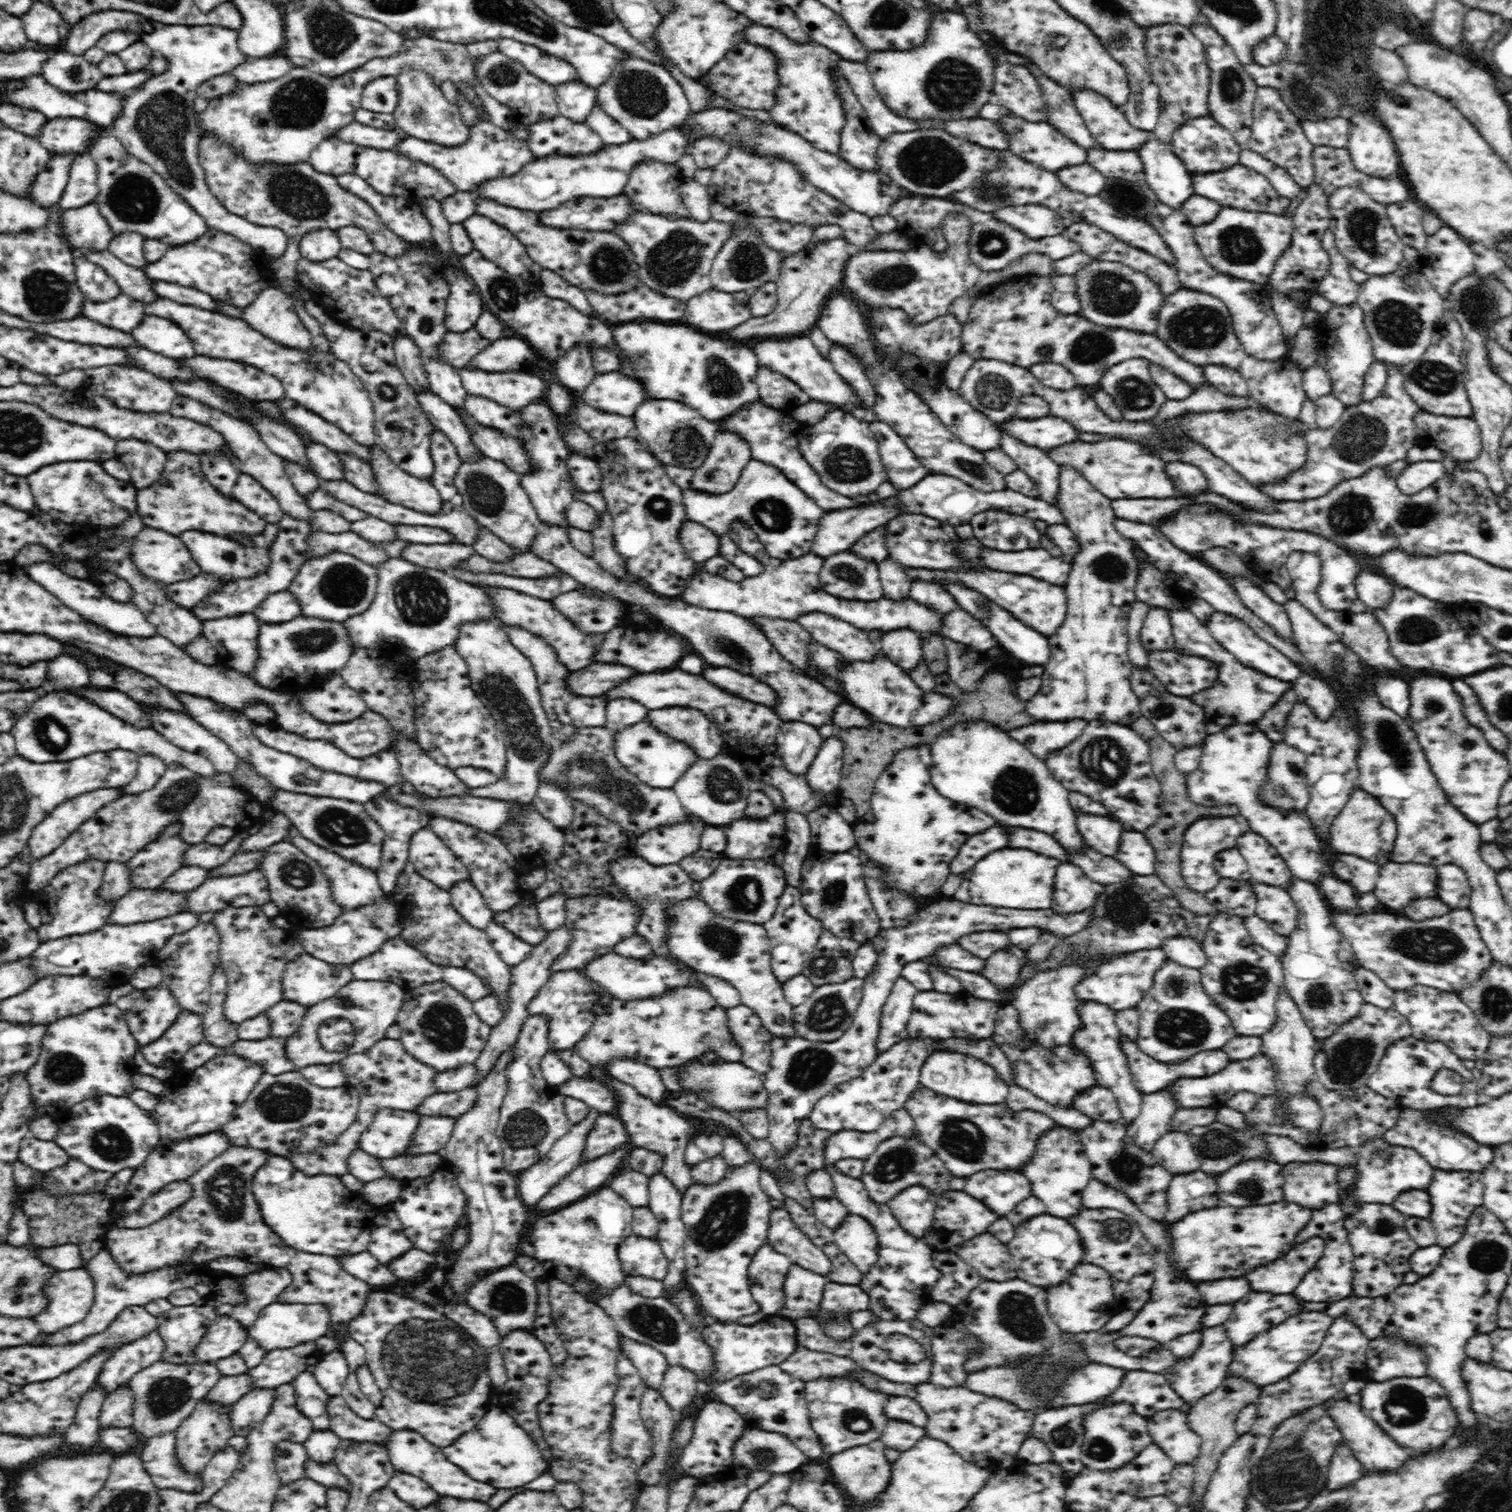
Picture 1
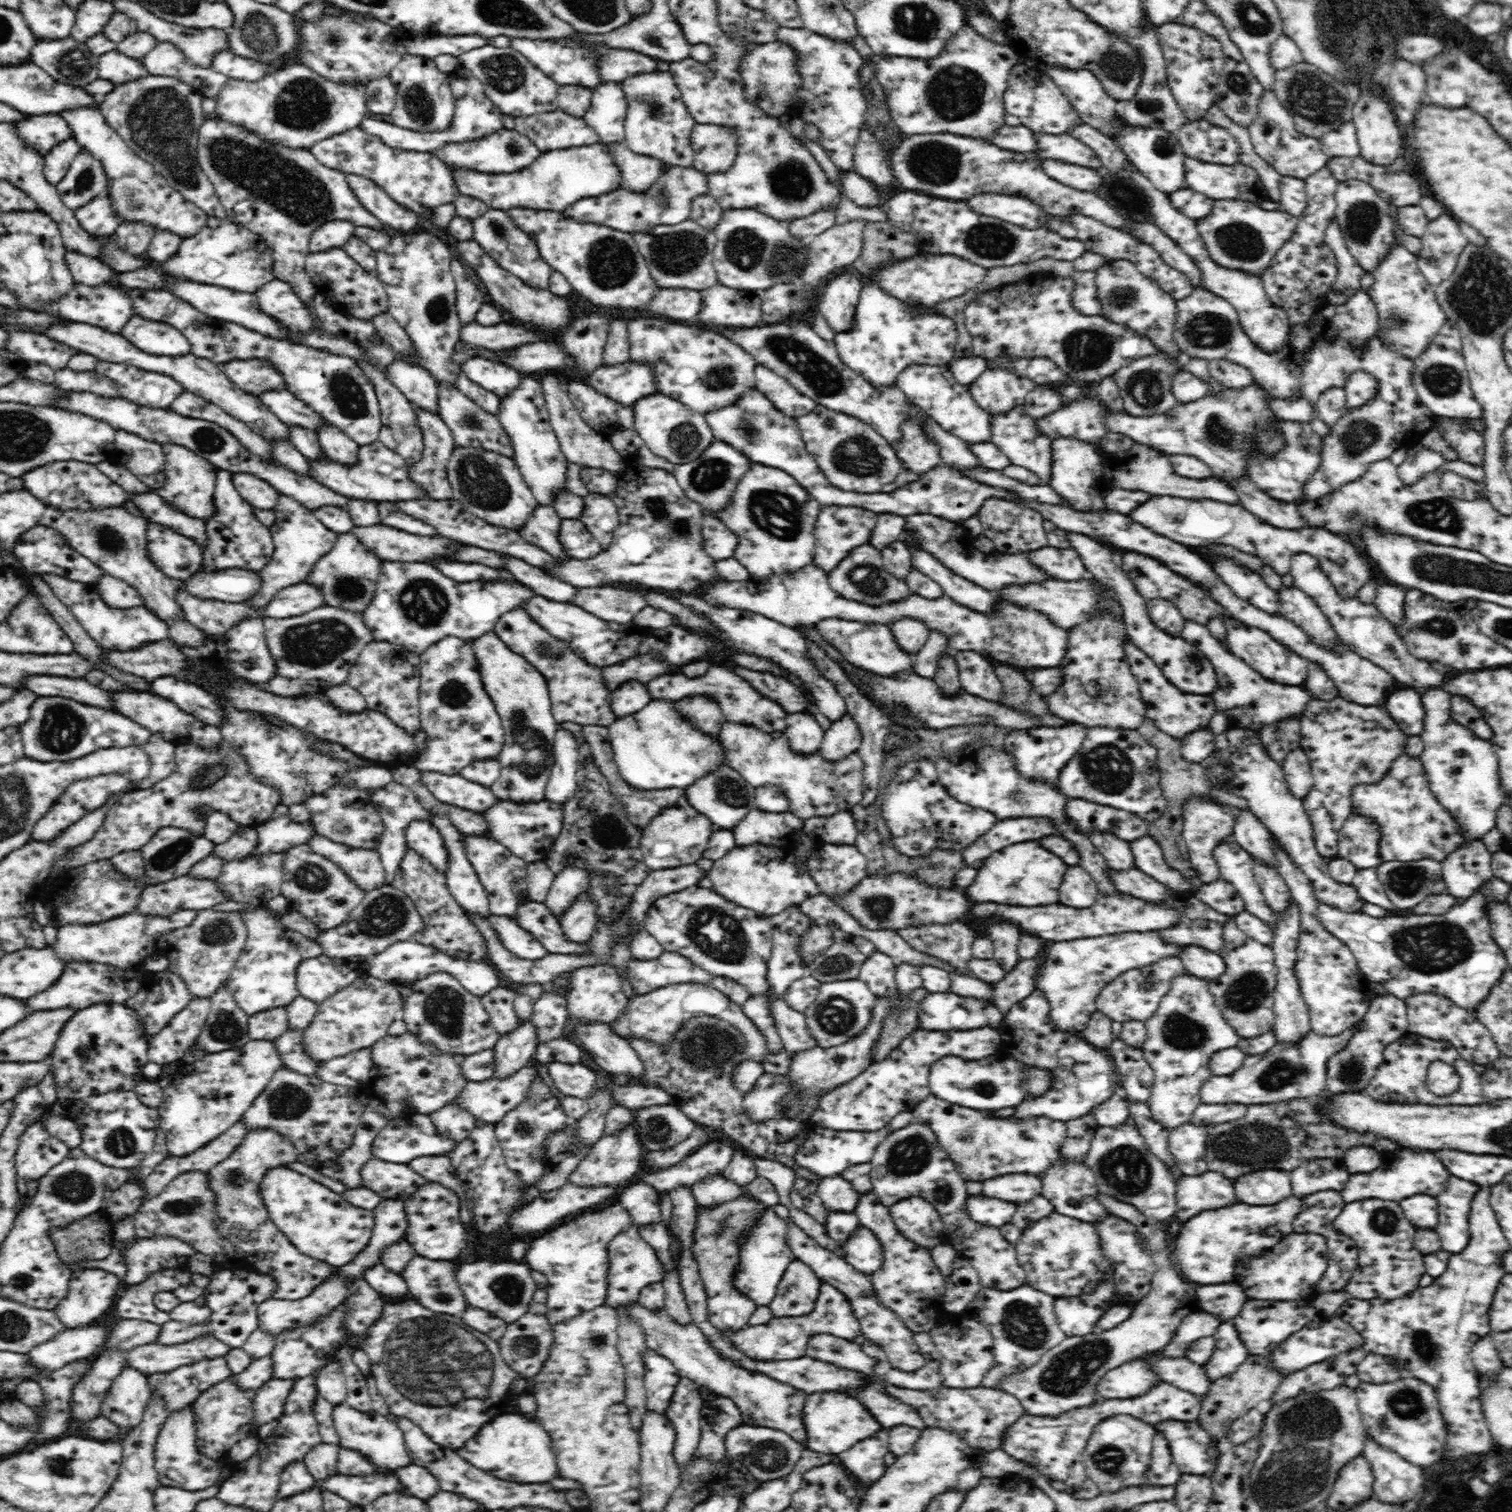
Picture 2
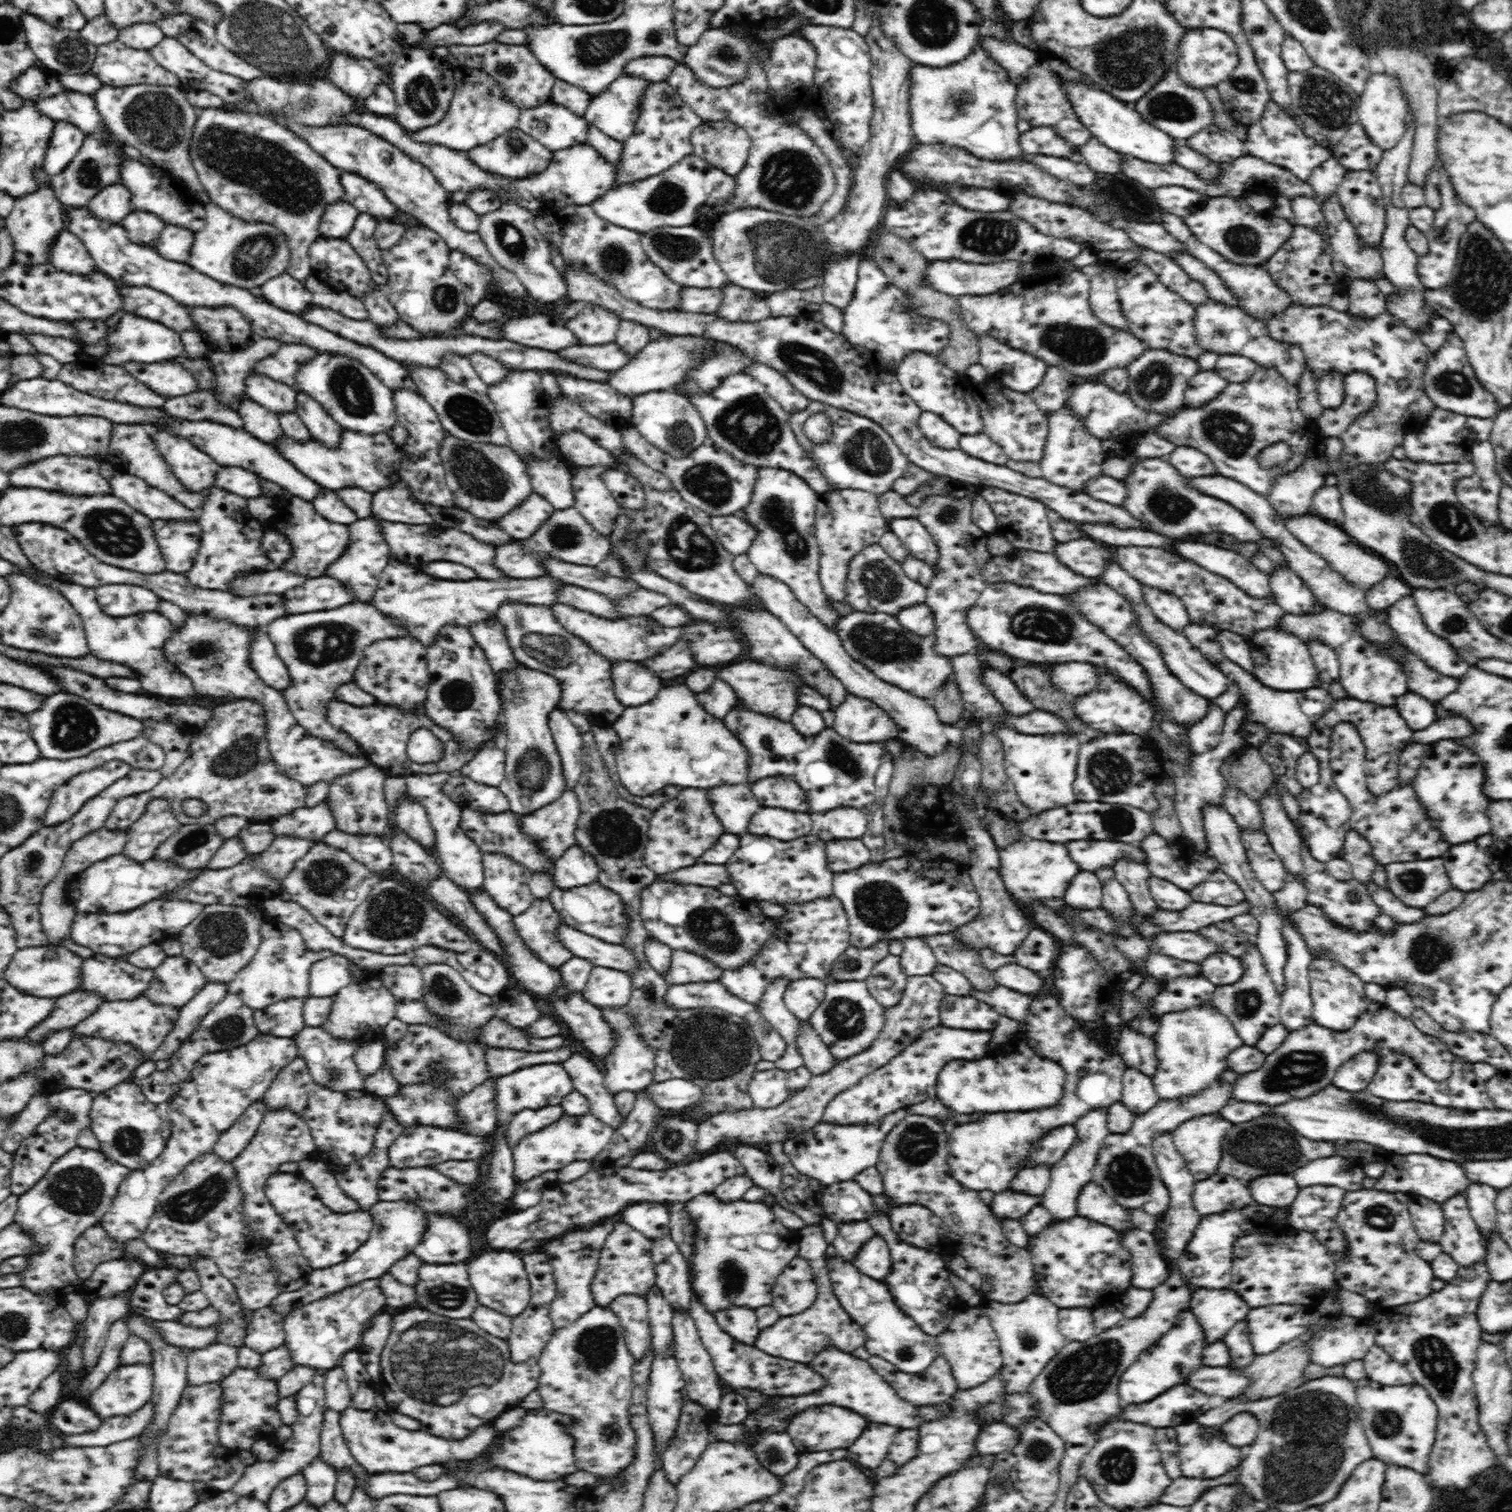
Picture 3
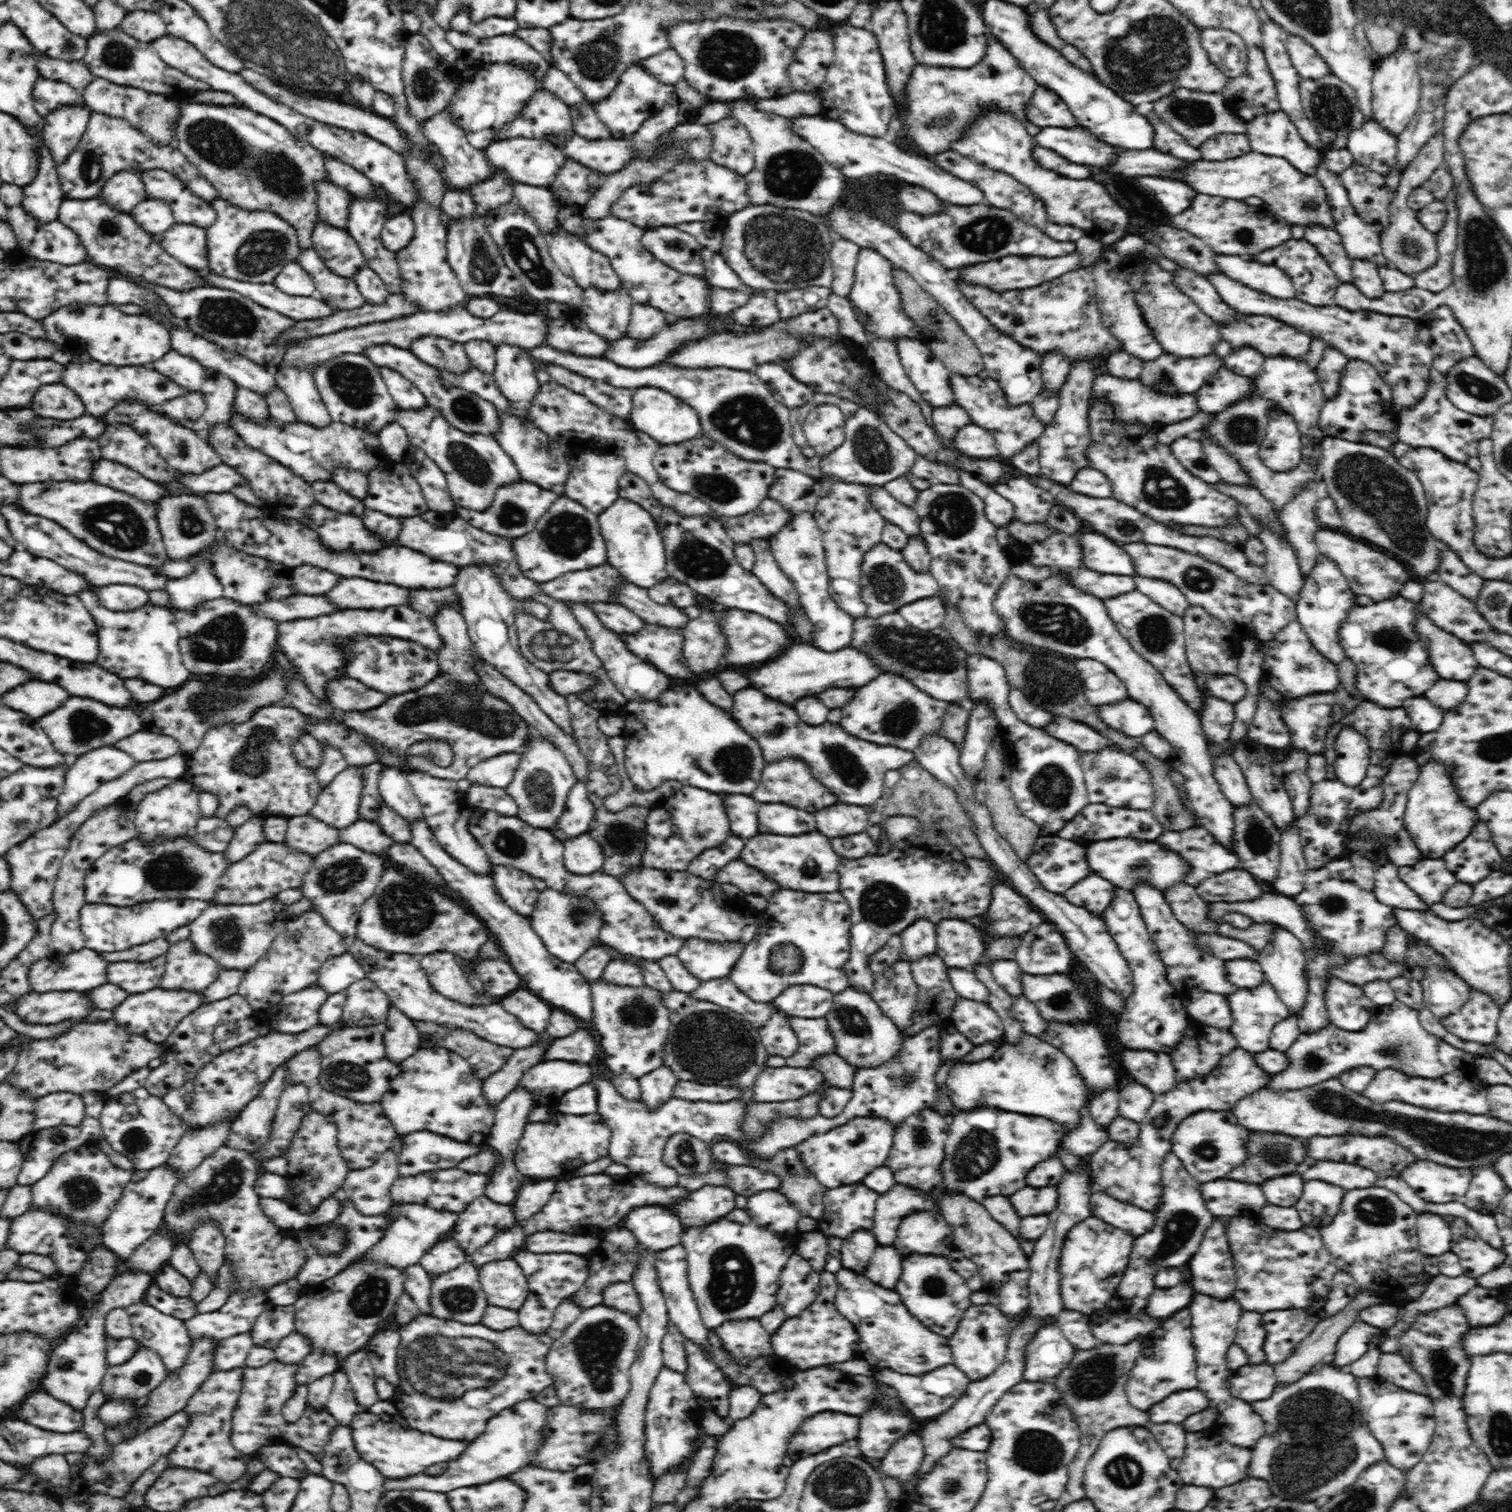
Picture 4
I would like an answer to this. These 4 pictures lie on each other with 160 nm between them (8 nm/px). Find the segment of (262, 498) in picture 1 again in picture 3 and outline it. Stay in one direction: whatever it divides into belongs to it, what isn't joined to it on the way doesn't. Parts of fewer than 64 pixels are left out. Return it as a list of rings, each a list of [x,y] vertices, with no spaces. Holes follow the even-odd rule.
[[[238,466],[220,467],[220,472],[214,480],[214,487],[236,493],[245,499],[266,496],[266,493],[262,491],[262,483],[260,483],[258,475]]]

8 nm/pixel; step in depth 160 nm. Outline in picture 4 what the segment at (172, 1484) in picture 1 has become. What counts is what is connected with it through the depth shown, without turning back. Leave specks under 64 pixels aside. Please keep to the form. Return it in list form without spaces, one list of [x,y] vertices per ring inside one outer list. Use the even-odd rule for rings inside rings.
[[[246,1366],[210,1373],[196,1392],[191,1394],[186,1408],[183,1409],[190,1415],[190,1420],[178,1444],[167,1453],[169,1467],[193,1468],[198,1472],[208,1472],[223,1484],[238,1484],[238,1480],[248,1473],[247,1464],[253,1456],[240,1452],[231,1443],[230,1438],[233,1410],[240,1398],[244,1367]]]

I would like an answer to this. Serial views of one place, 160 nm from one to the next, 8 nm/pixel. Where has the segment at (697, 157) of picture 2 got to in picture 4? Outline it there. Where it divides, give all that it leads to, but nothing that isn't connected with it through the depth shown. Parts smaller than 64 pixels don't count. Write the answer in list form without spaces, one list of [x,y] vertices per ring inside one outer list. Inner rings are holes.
[[[729,116],[705,125],[712,133],[711,162],[746,176],[754,170],[754,149],[749,130]]]

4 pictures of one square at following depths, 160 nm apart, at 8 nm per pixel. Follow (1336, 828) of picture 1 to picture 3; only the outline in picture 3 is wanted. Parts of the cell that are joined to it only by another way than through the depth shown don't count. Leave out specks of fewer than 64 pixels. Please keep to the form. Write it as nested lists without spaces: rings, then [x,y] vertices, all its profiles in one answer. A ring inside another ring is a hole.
[[[1352,828],[1345,834],[1345,843],[1340,857],[1350,862],[1356,880],[1360,882],[1371,880],[1377,864],[1376,859],[1373,857],[1370,843]]]

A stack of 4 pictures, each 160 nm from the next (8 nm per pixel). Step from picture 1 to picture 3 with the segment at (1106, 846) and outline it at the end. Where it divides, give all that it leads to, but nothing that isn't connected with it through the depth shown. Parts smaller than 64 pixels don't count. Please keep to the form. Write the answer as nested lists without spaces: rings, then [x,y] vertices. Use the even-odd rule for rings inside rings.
[[[1120,859],[1114,866],[1115,877],[1129,894],[1133,908],[1142,915],[1143,926],[1138,930],[1142,937],[1150,939],[1165,930],[1152,923],[1151,916],[1157,911],[1158,903],[1154,902],[1149,891],[1151,876],[1147,866],[1134,859]]]

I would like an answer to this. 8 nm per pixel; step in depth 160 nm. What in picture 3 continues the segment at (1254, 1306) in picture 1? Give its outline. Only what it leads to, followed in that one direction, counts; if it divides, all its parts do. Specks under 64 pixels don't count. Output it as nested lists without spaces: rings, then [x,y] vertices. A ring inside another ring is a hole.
[[[1302,1305],[1266,1306],[1254,1308],[1246,1316],[1250,1328],[1250,1342],[1257,1355],[1267,1355],[1308,1332],[1312,1326],[1306,1320]]]

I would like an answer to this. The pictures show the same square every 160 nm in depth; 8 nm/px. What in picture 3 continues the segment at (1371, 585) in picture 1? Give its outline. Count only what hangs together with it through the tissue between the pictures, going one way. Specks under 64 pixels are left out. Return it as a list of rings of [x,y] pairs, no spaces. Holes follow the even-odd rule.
[[[1412,595],[1399,598],[1392,606],[1387,608],[1387,624],[1392,627],[1392,630],[1397,634],[1397,638],[1402,645],[1405,645],[1412,653],[1426,663],[1427,666],[1434,668],[1436,672],[1440,672],[1440,674],[1444,674],[1444,676],[1460,678],[1460,676],[1464,676],[1466,670],[1470,668],[1464,660],[1460,660],[1460,658],[1454,654],[1452,646],[1450,646],[1444,638],[1438,638],[1438,636],[1430,631],[1424,624],[1422,615]]]

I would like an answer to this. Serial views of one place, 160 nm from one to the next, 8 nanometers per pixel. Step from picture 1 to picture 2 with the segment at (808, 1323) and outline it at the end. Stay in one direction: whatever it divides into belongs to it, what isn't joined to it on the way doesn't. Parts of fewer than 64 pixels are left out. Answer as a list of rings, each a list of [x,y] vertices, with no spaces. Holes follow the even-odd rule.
[[[818,1333],[810,1336],[807,1350],[809,1357],[818,1358],[818,1360],[840,1366],[840,1368],[862,1372],[868,1378],[874,1376],[872,1372],[874,1372],[876,1360],[872,1360],[862,1350],[861,1345],[854,1340]]]

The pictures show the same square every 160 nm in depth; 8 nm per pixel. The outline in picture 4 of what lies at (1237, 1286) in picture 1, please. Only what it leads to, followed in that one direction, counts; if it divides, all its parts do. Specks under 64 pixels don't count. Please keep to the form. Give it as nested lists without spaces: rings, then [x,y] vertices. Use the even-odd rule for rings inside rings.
[[[1194,1294],[1192,1304],[1188,1305],[1191,1314],[1191,1331],[1197,1362],[1197,1389],[1206,1393],[1209,1406],[1218,1410],[1219,1418],[1214,1424],[1218,1426],[1234,1426],[1234,1428],[1220,1428],[1226,1442],[1232,1444],[1256,1444],[1264,1434],[1265,1426],[1262,1418],[1254,1412],[1250,1402],[1240,1400],[1230,1394],[1227,1378],[1232,1372],[1226,1360],[1228,1347],[1235,1342],[1236,1324],[1242,1314],[1242,1306],[1228,1298],[1228,1300],[1210,1300],[1210,1296]]]

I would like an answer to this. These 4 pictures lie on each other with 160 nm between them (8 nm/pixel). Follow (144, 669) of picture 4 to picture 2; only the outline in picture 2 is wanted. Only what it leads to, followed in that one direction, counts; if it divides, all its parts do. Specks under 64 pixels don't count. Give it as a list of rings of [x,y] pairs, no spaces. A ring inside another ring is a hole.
[[[57,574],[38,575],[102,648],[110,648],[118,652],[132,652],[144,645],[159,643],[169,638],[168,624],[144,606],[127,609],[109,607],[92,583],[73,581]],[[176,676],[161,677],[151,683],[151,693],[160,694],[174,702],[181,710],[197,717],[206,725],[220,728],[227,718],[219,706],[216,695],[202,690],[197,684],[189,683]]]

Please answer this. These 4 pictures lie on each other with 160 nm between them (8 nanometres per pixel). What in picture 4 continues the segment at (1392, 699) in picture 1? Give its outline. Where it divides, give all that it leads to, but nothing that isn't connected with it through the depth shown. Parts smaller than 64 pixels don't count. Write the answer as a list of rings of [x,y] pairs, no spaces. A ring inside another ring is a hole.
[[[1417,696],[1406,699],[1403,708],[1410,718],[1411,728],[1420,734],[1433,733],[1440,728],[1444,712],[1426,697]]]

